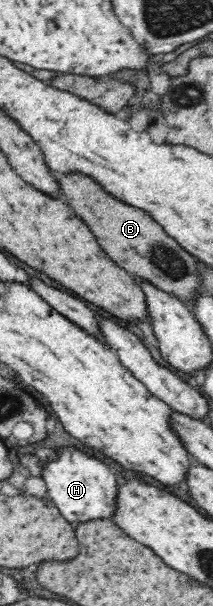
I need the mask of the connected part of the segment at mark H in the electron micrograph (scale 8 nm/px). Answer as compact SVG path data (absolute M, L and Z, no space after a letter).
M65 446L57 450L55 461L46 461L42 478L45 480L49 497L57 503L59 511L67 521L91 521L107 519L116 510L116 493L118 484L115 475L93 457L75 446Z

